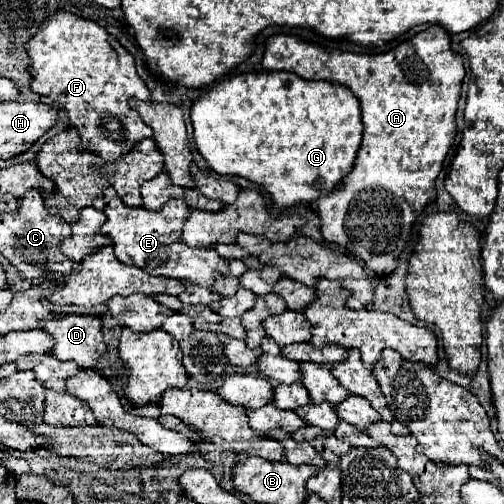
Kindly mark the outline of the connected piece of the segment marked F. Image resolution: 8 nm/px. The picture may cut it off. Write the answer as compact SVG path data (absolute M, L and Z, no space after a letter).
M58 9L50 19L42 21L42 27L26 43L26 53L32 61L30 89L66 109L70 123L80 131L80 143L86 151L100 155L104 161L116 161L142 137L152 137L152 129L128 107L130 97L148 101L150 91L136 73L132 55L120 45L118 57L104 27Z

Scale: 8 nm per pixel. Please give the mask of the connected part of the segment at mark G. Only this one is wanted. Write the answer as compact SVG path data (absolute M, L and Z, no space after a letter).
M268 71L268 73L244 73L244 75L236 75L230 79L220 81L218 85L214 85L204 97L198 97L198 101L192 105L192 113L190 113L192 125L194 125L194 141L198 147L198 153L204 157L206 165L216 171L218 175L238 175L244 177L256 185L260 185L272 199L272 205L280 211L296 205L296 203L312 203L324 195L328 195L334 187L338 187L348 173L354 167L360 143L362 143L362 119L360 119L360 103L358 99L352 95L350 89L336 85L336 83L328 83L328 81L306 81L300 79L296 73L286 73L286 71Z

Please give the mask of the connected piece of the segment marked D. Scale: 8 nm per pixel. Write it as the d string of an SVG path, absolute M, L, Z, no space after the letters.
M56 315L54 319L46 319L40 329L46 329L46 333L56 341L52 355L60 361L76 361L80 367L96 367L96 359L106 351L104 339L102 339L102 323L96 315Z

